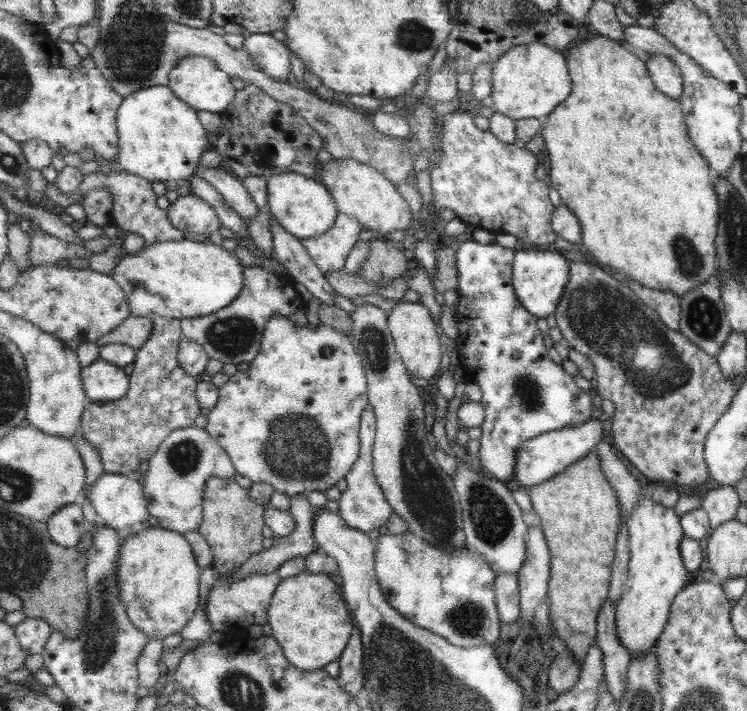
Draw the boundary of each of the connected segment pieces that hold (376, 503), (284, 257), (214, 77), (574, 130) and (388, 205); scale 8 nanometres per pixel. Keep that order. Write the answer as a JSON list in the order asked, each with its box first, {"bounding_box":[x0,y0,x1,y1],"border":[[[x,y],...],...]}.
[{"bounding_box":[339,405,395,533],"border":[[[373,405],[367,407],[363,415],[363,425],[361,428],[361,439],[363,449],[361,452],[361,460],[352,469],[352,473],[346,478],[349,487],[342,494],[339,501],[341,504],[341,515],[346,522],[358,530],[366,533],[372,530],[378,530],[382,526],[387,526],[391,520],[391,516],[395,512],[391,502],[388,502],[387,494],[384,493],[384,487],[380,485],[380,479],[376,477],[375,471],[375,442],[377,441],[378,418]]]},{"bounding_box":[270,211,337,304],"border":[[[271,211],[270,214],[273,218],[275,258],[290,272],[289,278],[308,289],[322,304],[337,304],[335,286],[316,264],[303,239],[286,230]]]},{"bounding_box":[170,57,239,113],"border":[[[186,57],[172,71],[170,86],[180,98],[191,103],[199,111],[226,113],[238,98],[239,90],[232,84],[231,74],[219,66],[212,58]]]},{"bounding_box":[517,29,719,297],"border":[[[588,29],[586,37],[582,38],[567,57],[568,72],[574,88],[552,112],[541,119],[520,119],[517,121],[517,133],[521,140],[526,143],[532,142],[538,134],[542,133],[545,140],[545,148],[548,149],[550,157],[549,178],[552,188],[555,188],[560,196],[561,202],[566,205],[579,220],[581,226],[580,245],[586,250],[586,256],[594,263],[610,266],[614,270],[624,272],[628,278],[639,282],[642,286],[648,286],[654,290],[669,290],[681,297],[688,290],[692,290],[707,282],[710,276],[717,270],[717,252],[715,249],[715,238],[717,235],[717,224],[719,221],[718,197],[715,191],[716,175],[702,158],[699,150],[696,150],[694,143],[688,134],[684,122],[683,110],[679,99],[670,98],[667,94],[660,92],[648,74],[646,63],[636,57],[631,49],[621,41],[612,40],[603,34]]]},{"bounding_box":[321,158,414,234],"border":[[[333,158],[322,164],[321,181],[335,195],[341,213],[359,218],[366,227],[380,233],[390,234],[396,230],[406,230],[412,226],[414,212],[410,202],[400,194],[396,183],[376,167],[364,164],[356,159]]]}]

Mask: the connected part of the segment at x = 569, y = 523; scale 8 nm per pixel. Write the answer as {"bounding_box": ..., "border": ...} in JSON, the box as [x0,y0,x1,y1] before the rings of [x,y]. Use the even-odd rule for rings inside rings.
{"bounding_box":[528,451,621,663],"border":[[[590,451],[563,471],[528,493],[540,516],[543,533],[548,534],[547,545],[552,546],[552,574],[547,590],[550,622],[567,650],[583,663],[598,640],[599,614],[608,598],[621,508],[615,490],[604,477],[602,458],[597,452]]]}

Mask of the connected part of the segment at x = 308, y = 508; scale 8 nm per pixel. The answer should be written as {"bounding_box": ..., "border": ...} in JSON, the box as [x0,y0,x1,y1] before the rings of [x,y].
{"bounding_box":[235,495,319,578],"border":[[[306,495],[292,497],[291,513],[296,518],[298,526],[290,536],[274,537],[272,547],[255,554],[244,566],[241,566],[235,578],[252,576],[257,572],[262,574],[278,573],[285,562],[298,557],[307,557],[319,551],[315,539],[315,510]]]}

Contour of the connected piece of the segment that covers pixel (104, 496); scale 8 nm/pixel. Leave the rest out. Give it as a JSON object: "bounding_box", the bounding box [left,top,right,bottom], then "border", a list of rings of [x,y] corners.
{"bounding_box":[87,472,151,531],"border":[[[106,472],[90,487],[87,496],[96,508],[99,519],[110,526],[135,531],[148,524],[151,501],[147,497],[146,487],[132,476]]]}

